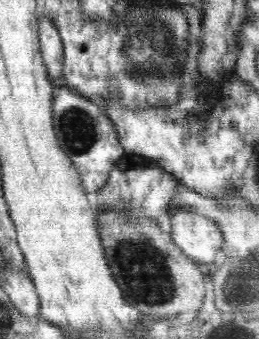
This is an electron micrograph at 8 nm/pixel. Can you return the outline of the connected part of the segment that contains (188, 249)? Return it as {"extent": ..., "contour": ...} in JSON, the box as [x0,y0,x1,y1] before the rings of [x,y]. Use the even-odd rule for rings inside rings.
{"extent":[171,209,224,268],"contour":[[[179,209],[171,226],[173,241],[187,257],[210,268],[219,264],[224,235],[216,221]]]}

